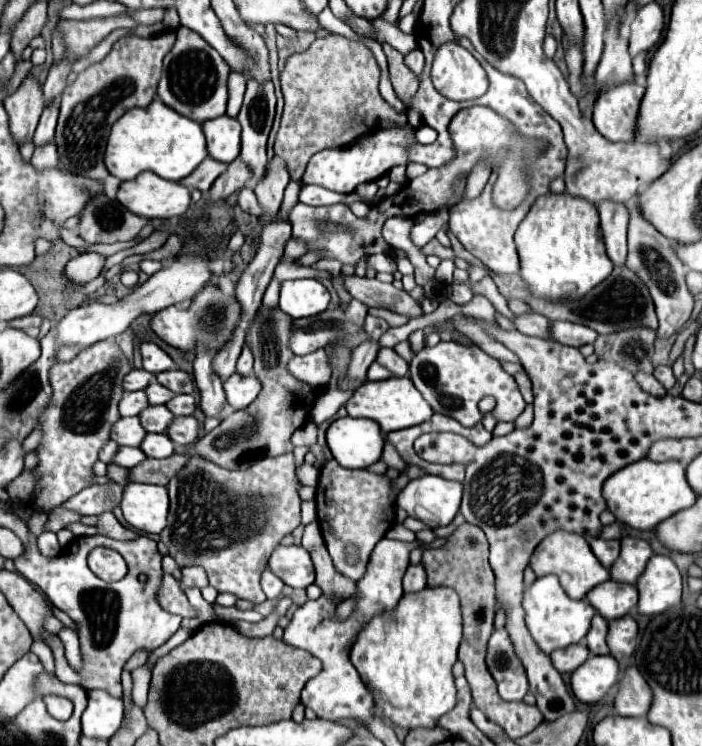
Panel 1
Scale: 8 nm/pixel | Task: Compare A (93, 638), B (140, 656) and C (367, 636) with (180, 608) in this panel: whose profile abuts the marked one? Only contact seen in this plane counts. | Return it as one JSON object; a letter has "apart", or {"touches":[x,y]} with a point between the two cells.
{"A":{"touches":[161,605]},"B":"apart","C":"apart"}

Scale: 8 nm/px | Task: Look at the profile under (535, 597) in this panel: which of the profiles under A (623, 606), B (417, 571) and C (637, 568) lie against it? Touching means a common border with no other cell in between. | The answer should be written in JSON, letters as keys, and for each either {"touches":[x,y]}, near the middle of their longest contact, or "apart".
{"A":{"touches":[591,605]},"B":"apart","C":"apart"}

